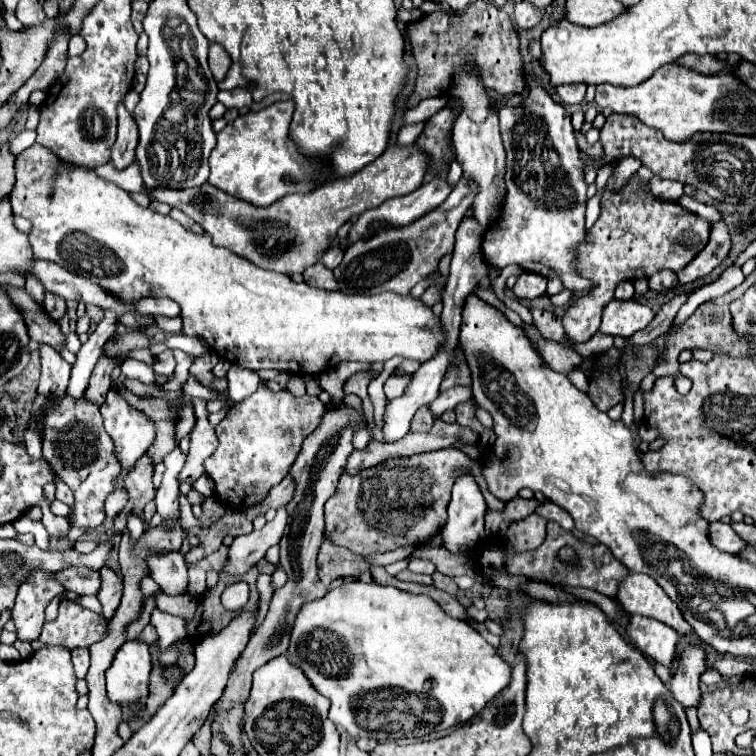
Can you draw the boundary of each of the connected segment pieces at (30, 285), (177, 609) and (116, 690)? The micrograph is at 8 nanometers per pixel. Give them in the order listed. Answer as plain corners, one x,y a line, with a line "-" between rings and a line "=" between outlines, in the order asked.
26,273
26,291
28,291
38,303
44,301
44,287
40,285
40,279
36,279
36,277
30,275
30,273
=
158,593
158,595
154,597
154,603
156,603
156,607
158,607
160,611
178,615
178,617
182,617
182,619
192,619
194,613
196,613
196,599
190,597
190,595
170,597
170,595
=
126,641
106,671
108,697
114,703
144,703
150,681
150,651
146,643

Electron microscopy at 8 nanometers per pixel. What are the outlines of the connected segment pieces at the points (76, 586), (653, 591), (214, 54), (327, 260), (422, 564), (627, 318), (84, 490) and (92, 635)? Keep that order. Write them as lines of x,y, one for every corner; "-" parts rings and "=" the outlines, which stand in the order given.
68,567
66,571
56,573
58,579
64,583
66,591
74,591
78,595
96,595
100,589
100,569
90,569
90,567
=
630,573
624,583
620,583
620,591
616,597
622,607
630,615
642,615
656,619
682,635
690,635
692,627
682,617
680,609
668,595
664,595
662,587
650,575
636,575
=
210,43
208,45
208,63
210,63
210,71
214,75
214,79
220,83
224,77
226,77
226,69
230,67
230,59
228,59
228,53
224,51
224,47
216,45
216,43
=
330,247
322,257
320,257
320,263
324,263
328,269
336,269
338,265
340,265
340,261
342,261
342,249
340,247
=
413,559
408,563
408,569
418,574
432,575
436,571
434,564
428,560
=
612,299
608,307
604,307
602,313
602,325
600,331
608,335
620,335
620,337
632,337
636,331
642,331
648,327
648,323
654,319
654,311
638,301
618,301
=
62,395
60,399
56,399
46,409
44,417
42,457
74,493
76,503
74,503
74,513
70,517
72,525
88,529
102,525
102,521
106,519
104,499
114,491
114,481
122,469
120,461
116,459
114,441
104,431
98,405
94,405
84,397
74,399
70,395
=
62,601
56,621
44,623
42,635
32,641
32,647
34,651
50,645
64,645
70,649
90,647
92,643
104,639
106,625
108,623
100,615
72,601

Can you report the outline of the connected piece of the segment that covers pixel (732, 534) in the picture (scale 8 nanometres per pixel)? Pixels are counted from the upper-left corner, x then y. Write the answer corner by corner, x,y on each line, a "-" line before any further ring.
716,521
710,525
710,539
714,547
720,547
720,551
728,551
732,555
748,547
748,543
732,529
732,525
726,525
722,521

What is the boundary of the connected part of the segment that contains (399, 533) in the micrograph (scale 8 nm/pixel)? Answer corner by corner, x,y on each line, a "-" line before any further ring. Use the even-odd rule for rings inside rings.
448,447
442,453
422,453
414,459
402,461
404,469
414,471
416,479
376,479
386,473
386,467
380,471
370,471
372,475
348,475
344,473
338,481
336,493
326,501
326,537
332,543
340,543
348,547
356,555
370,555
376,551
394,551
398,547
408,545
424,545
434,535
438,535
446,523
446,507
450,503
450,491
454,481
464,475
466,471
472,473
480,485
480,491
486,491
486,503
494,511
504,509
504,501
494,497
488,487
486,479
482,477
476,461
472,461
460,449
-
440,461
442,461
442,475
440,475
-
362,513
370,513
370,523
-
390,515
390,525
388,525

